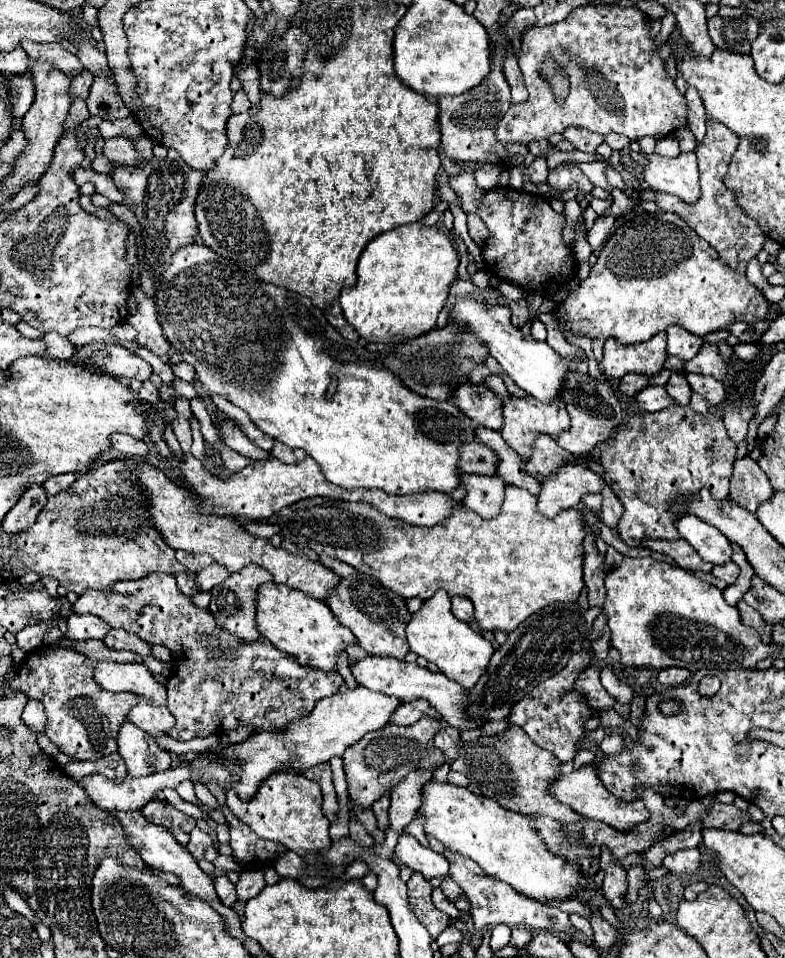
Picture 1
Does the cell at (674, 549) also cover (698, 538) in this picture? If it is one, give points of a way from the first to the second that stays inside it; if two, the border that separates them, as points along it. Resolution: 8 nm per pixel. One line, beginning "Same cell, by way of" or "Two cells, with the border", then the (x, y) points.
Two cells, with the border (679, 538), (688, 541), (688, 543), (692, 545), (692, 547), (698, 552), (698, 555), (704, 561), (710, 562), (715, 566)

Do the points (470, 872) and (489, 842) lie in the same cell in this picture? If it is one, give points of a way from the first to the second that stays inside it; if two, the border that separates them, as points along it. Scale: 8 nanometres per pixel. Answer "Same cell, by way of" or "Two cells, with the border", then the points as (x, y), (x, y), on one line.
Two cells, with the border (446, 848), (453, 849), (463, 856), (470, 857), (488, 875), (505, 881), (518, 893), (545, 904)

